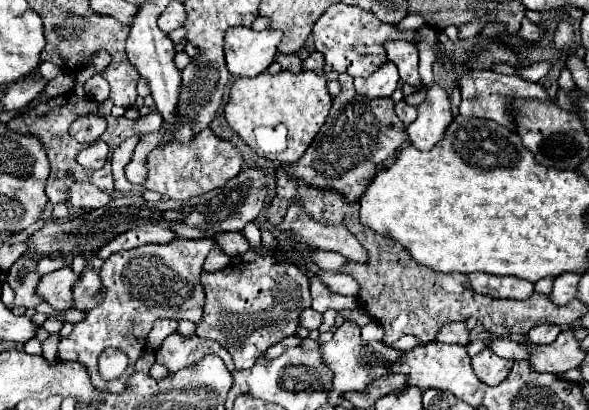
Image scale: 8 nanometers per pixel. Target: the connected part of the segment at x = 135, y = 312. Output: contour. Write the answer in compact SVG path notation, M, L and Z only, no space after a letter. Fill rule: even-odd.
M174 238L170 244L144 244L112 254L108 260L104 260L104 266L100 268L100 304L86 312L86 320L76 324L74 332L68 338L60 340L58 358L66 362L78 360L80 364L84 364L92 376L92 384L98 390L122 392L126 388L126 380L134 374L136 360L146 350L146 336L158 318L186 318L194 324L202 318L204 288L200 284L200 274L212 244L212 238ZM106 348L118 348L128 356L126 372L110 382L106 382L98 374L98 356Z

